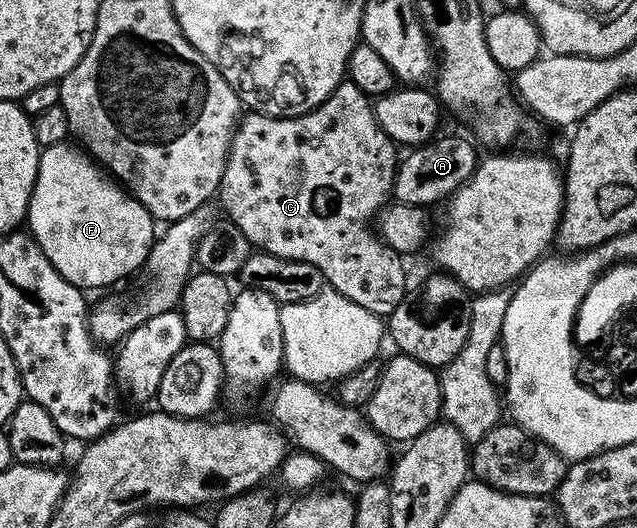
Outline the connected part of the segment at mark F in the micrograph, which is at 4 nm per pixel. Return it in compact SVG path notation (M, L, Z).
M72 143L49 145L41 148L40 162L38 163L38 171L36 172L36 182L32 188L32 198L28 204L26 229L30 236L36 240L38 247L42 247L46 259L50 259L50 263L53 267L58 270L71 285L76 285L82 291L89 291L88 289L104 289L107 285L112 285L115 281L120 281L123 277L130 276L139 265L141 268L148 260L148 252L152 250L152 242L154 240L152 225L154 226L154 219L146 211L146 207L142 207L142 203L138 203L127 189L117 184L97 162L93 161L92 158L88 156L83 148L77 147Z

